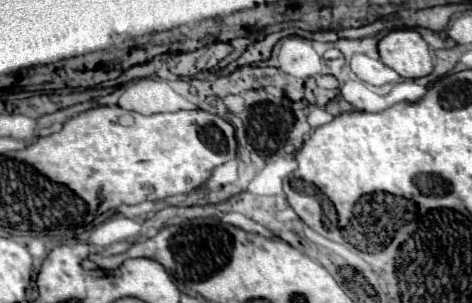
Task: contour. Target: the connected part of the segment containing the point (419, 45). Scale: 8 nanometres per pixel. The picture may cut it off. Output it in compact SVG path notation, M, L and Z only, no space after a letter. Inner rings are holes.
M391 30L379 40L379 58L403 78L431 74L433 60L427 42L417 30Z

